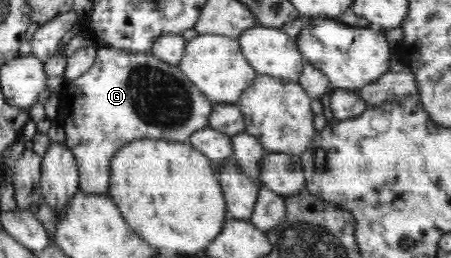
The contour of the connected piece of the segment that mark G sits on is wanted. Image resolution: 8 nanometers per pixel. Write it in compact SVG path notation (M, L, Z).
M98 47L95 63L62 88L56 122L65 129L66 148L74 154L80 191L107 193L111 158L133 140L165 139L188 143L193 133L210 127L213 102L172 65L150 52Z

